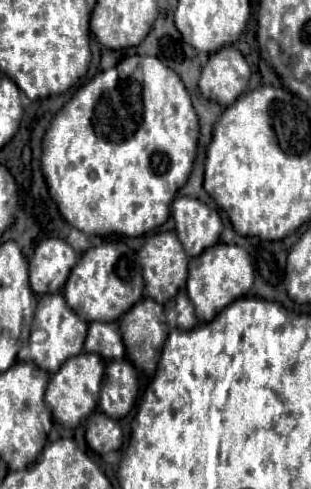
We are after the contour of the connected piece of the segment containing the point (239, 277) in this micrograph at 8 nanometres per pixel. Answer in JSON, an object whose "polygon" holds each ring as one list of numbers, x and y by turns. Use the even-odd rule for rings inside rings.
{"polygon":[[216,244,212,248,204,250,204,254,196,256,196,258,190,258,190,256,188,258,189,271,186,290,196,308,196,316,200,322,210,322,230,302,246,296,246,292,250,290,250,286,254,282,254,270,252,270,250,256,240,246]]}

